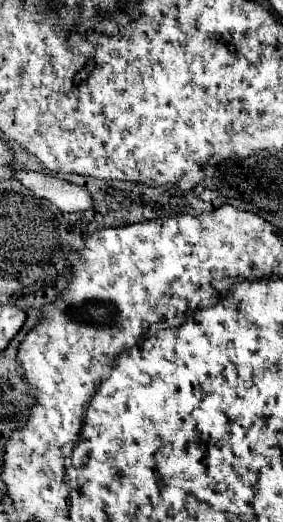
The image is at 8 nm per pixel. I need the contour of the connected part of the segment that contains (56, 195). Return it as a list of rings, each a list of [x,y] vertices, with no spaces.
[[[18,170],[16,178],[26,188],[30,188],[38,198],[50,200],[62,212],[72,214],[72,212],[82,212],[82,210],[94,210],[94,198],[82,186],[70,184],[56,176],[48,176],[40,172],[24,172],[24,170]]]

